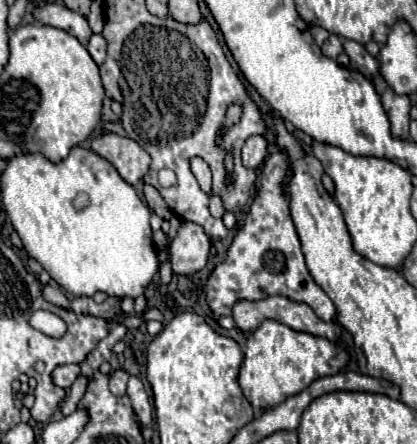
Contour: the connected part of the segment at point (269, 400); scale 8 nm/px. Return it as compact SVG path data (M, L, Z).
M264 321L246 343L246 357L238 383L256 411L264 411L282 403L286 397L300 393L314 379L338 373L348 363L344 343L332 343L326 337L300 333L278 321Z

